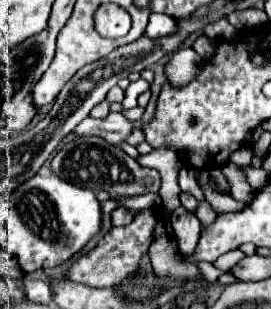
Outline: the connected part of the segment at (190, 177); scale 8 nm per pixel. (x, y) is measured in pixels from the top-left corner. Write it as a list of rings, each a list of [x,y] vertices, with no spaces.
[[[183,165],[178,173],[178,185],[184,192],[193,195],[198,201],[205,201],[205,197],[198,187],[196,181],[196,170],[187,165]]]

